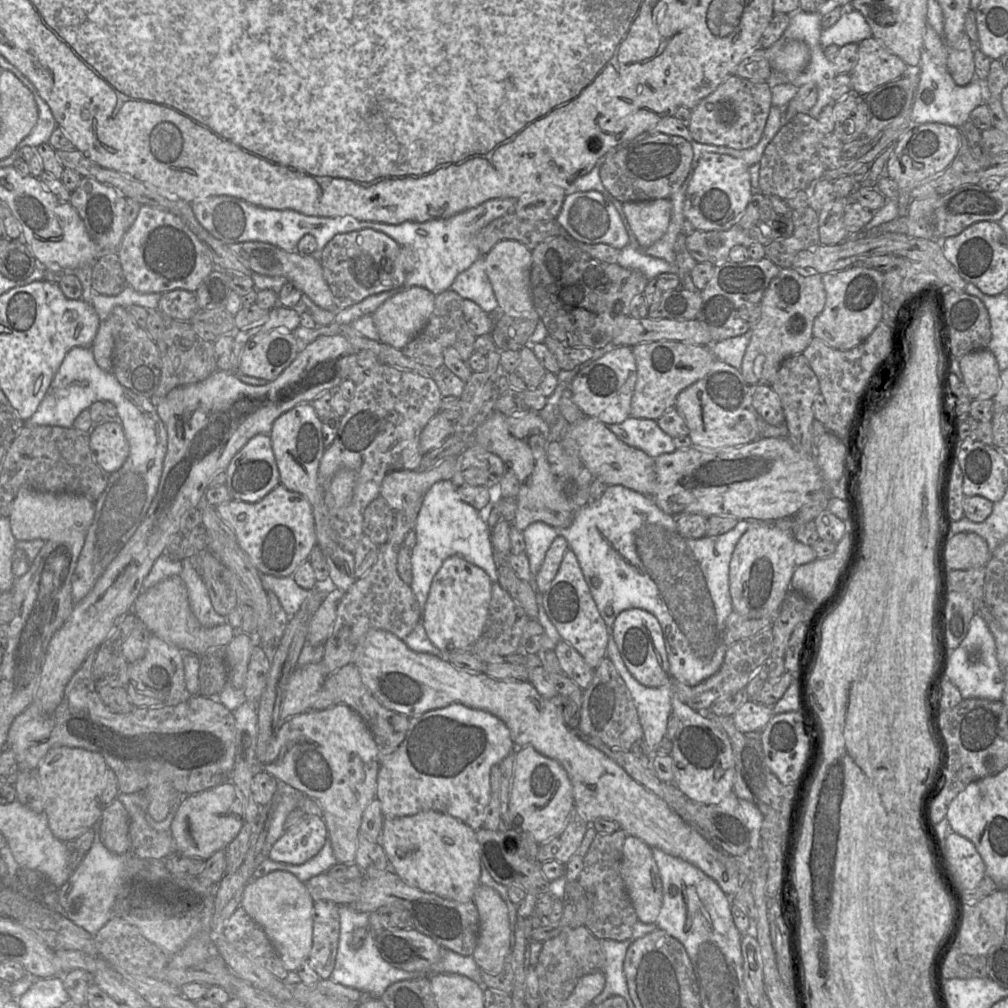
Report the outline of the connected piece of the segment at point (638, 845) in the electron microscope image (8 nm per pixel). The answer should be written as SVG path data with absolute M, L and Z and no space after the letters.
M637 837L625 838L621 876L638 921L655 923L662 906L662 882L651 847Z

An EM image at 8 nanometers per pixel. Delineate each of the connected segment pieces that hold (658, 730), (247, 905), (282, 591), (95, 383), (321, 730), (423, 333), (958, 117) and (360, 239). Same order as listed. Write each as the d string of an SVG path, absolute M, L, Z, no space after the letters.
M610 633L607 657L613 662L631 692L643 729L643 740L648 752L655 755L657 744L667 733L668 717L672 712L672 684L652 688L639 683L627 669L613 634Z
M275 870L245 886L240 907L264 930L287 971L294 972L311 952L314 903L305 883L290 872Z
M261 574L260 579L263 588L276 595L289 618L299 611L302 603L310 594L310 591L300 587L292 576L277 577Z
M74 347L65 355L43 400L25 425L73 427L76 417L96 401L110 401L116 406L117 421L122 425L129 443L129 455L119 470L108 475L106 488L94 501L93 521L86 531L85 542L71 579L71 595L74 603L81 601L90 592L95 581L141 524L156 494L167 450L167 431L156 412L156 407L148 398L136 395L122 386L112 373L103 371L95 362L90 348Z
M335 705L324 710L307 710L284 720L261 761L261 769L316 800L323 811L328 838L340 863L352 863L357 852L362 815L376 798L380 769L378 747L364 719L349 706Z
M452 290L444 291L435 296L434 309L421 331L401 349L402 354L423 365L432 368L442 367L443 352L446 348L456 350L465 362L474 353L474 343L477 336L469 327L463 313L463 298Z
M923 48L917 68L912 69L912 74L917 74L918 82L911 107L911 121L918 124L941 123L960 128L970 119L970 113L977 106L985 103L978 79L966 86L958 86L953 80L947 67L934 63L930 53Z
M370 229L335 235L323 248L319 261L334 299L335 311L351 307L371 295L400 288L407 276L400 245L387 235Z

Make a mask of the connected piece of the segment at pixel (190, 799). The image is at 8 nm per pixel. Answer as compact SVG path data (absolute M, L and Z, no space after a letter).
M225 781L200 793L183 796L177 812L171 822L170 829L176 843L178 853L184 856L194 856L207 860L218 850L225 850L231 841L239 834L244 825L244 810L232 782Z

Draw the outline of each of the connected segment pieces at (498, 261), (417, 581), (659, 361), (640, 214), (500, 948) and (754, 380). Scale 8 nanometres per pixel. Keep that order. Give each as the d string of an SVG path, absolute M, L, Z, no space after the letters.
M502 240L483 257L486 274L492 285L501 314L521 316L534 309L531 288L532 254L524 244L515 240Z
M440 480L425 492L413 530L416 534L416 544L410 552L413 575L410 588L417 599L421 614L435 574L451 556L461 556L483 569L493 583L498 582L499 573L494 558L491 529L478 510L459 498L457 487L451 480Z
M663 340L632 347L637 366L637 381L631 401L631 417L657 420L673 408L678 394L705 376L716 359L711 346Z
M670 199L626 202L622 207L629 226L641 246L654 245L667 232L672 214Z
M484 884L476 888L473 902L479 914L479 932L472 957L482 971L496 975L511 951L508 908L500 895Z
M794 268L780 269L763 293L760 317L751 329L752 336L743 356L740 372L748 385L770 385L784 359L802 354L813 337L813 323L825 301L822 275Z

